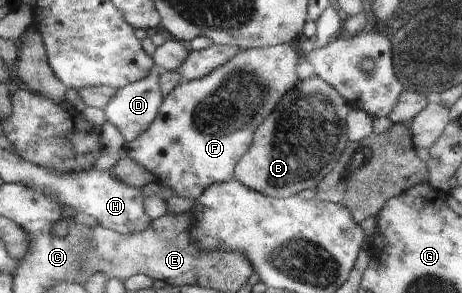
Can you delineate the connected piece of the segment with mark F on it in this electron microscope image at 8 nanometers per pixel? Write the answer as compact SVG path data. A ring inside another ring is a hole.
M289 44L250 47L236 54L232 60L228 60L226 66L218 68L206 78L181 84L167 96L159 118L156 118L148 132L128 144L130 158L152 170L158 176L157 181L169 186L177 196L192 198L197 202L212 184L233 179L236 165L249 152L258 126L300 79L296 72L298 64L299 56Z

